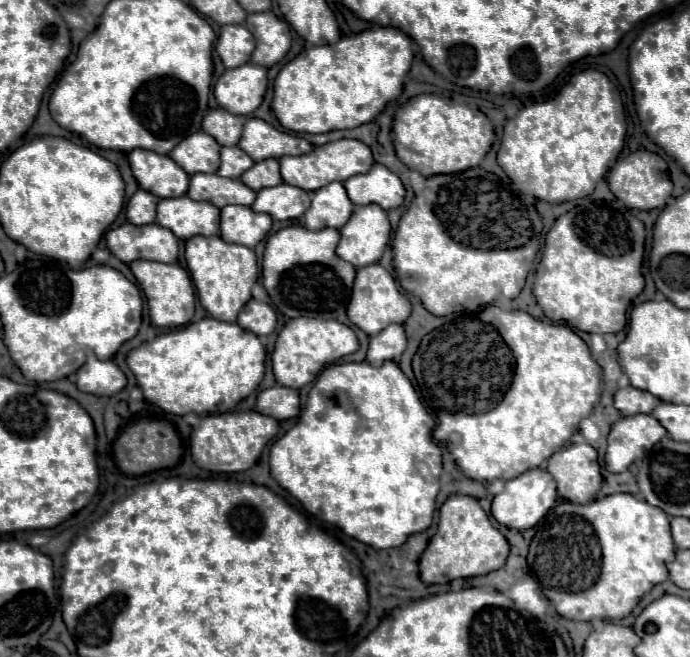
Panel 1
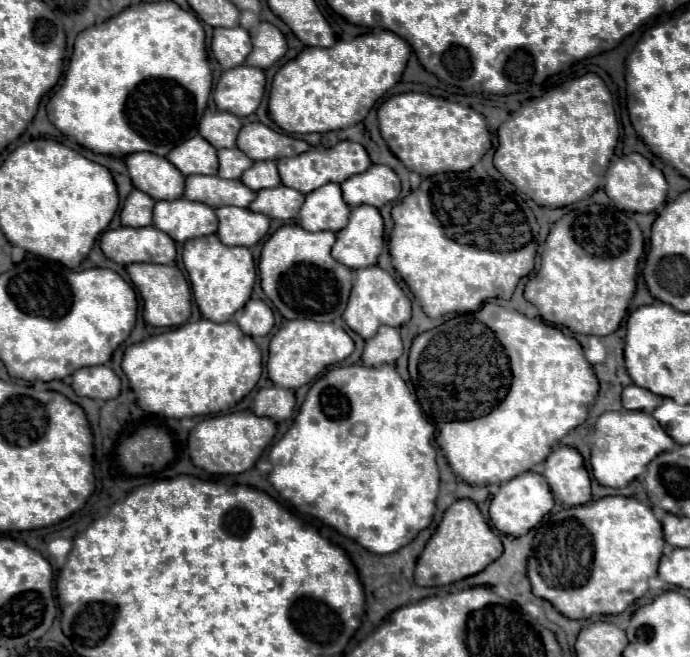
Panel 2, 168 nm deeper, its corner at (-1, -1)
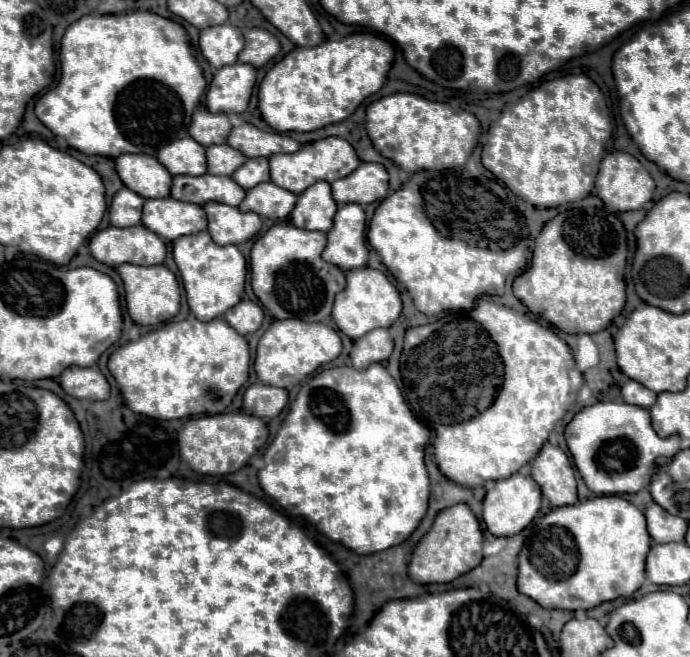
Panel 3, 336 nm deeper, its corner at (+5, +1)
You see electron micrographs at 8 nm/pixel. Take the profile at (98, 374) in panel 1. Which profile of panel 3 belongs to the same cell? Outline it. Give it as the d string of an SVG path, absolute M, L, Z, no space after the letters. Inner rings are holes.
M70 366L60 376L60 386L66 394L86 400L106 400L110 394L110 384L98 368Z

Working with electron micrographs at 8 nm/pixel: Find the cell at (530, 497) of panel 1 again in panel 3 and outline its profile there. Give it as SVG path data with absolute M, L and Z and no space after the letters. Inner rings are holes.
M512 474L510 478L504 480L496 480L484 498L484 514L482 520L486 524L486 528L494 534L494 536L514 536L520 534L538 514L542 504L542 490L540 486L534 482L532 476L528 474Z

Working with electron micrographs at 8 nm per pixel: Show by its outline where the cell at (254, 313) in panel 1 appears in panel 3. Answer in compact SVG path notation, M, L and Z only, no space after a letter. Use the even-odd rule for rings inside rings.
M242 300L238 302L234 308L230 308L226 314L224 314L226 322L238 332L238 334L250 334L250 332L256 332L260 326L262 326L262 320L264 320L264 310L252 302L252 300Z

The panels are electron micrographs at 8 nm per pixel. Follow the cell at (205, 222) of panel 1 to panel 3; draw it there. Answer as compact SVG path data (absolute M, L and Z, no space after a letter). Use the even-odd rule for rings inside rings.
M172 196L160 200L146 200L142 212L142 224L156 232L160 238L176 240L186 234L206 230L206 212L192 202L180 202Z

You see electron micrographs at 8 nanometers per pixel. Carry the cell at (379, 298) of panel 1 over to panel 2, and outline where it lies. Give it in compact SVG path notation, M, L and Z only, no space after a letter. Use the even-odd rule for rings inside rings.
M378 266L362 268L362 270L356 270L354 288L350 292L348 306L342 314L342 318L350 330L360 334L364 340L368 340L378 332L380 326L400 328L402 324L406 324L410 320L410 300L386 270L382 270Z

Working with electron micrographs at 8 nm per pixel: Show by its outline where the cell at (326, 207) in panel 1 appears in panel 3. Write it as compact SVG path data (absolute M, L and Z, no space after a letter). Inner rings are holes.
M316 182L314 186L306 188L292 210L292 224L304 230L318 230L328 232L334 226L334 214L338 204L332 198L328 182Z

